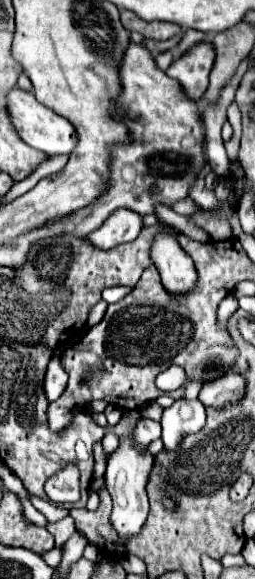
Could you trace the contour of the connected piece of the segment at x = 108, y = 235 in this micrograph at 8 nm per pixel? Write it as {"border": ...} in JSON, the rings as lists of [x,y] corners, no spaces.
{"border":[[[116,209],[108,219],[104,221],[102,227],[92,231],[86,239],[92,243],[96,249],[114,249],[120,243],[134,241],[142,229],[142,217],[130,209]]]}

